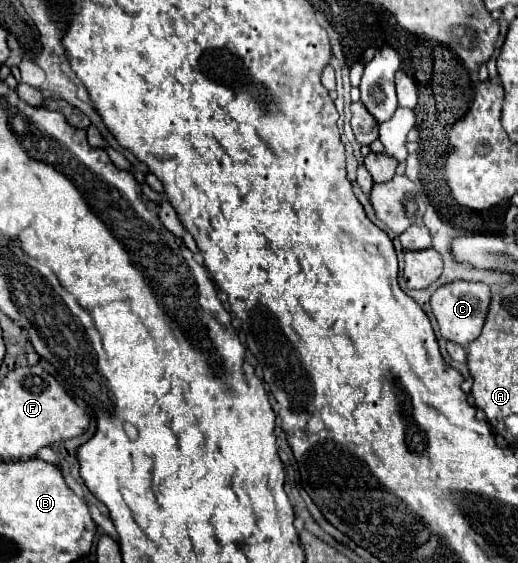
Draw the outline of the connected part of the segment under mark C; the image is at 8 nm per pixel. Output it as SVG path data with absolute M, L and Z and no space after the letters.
M456 281L452 285L440 287L432 295L432 313L438 321L442 337L452 341L452 343L458 343L462 347L472 343L486 323L486 317L488 317L488 311L490 311L490 301L492 301L492 291L484 283Z

